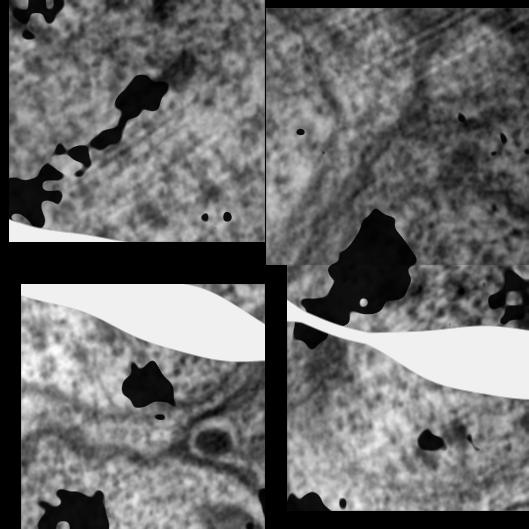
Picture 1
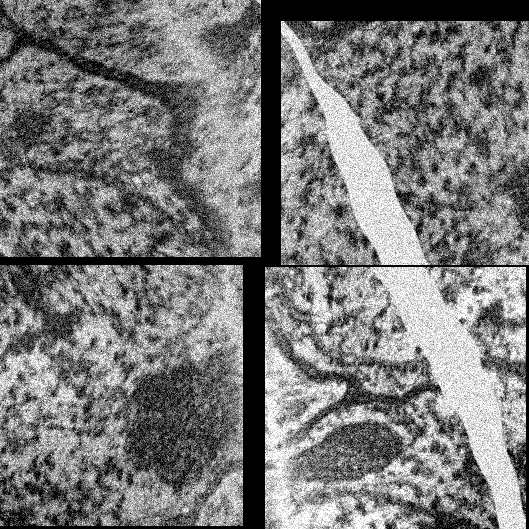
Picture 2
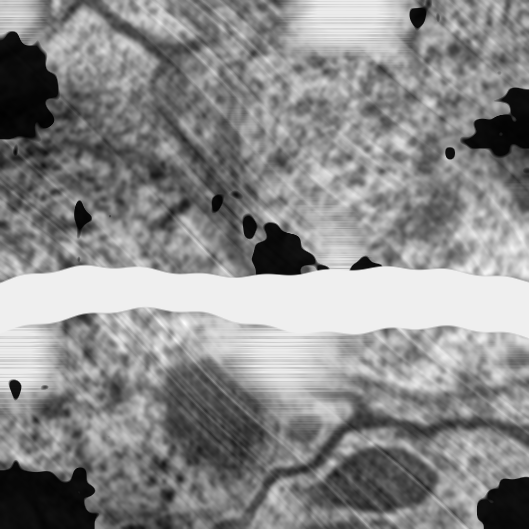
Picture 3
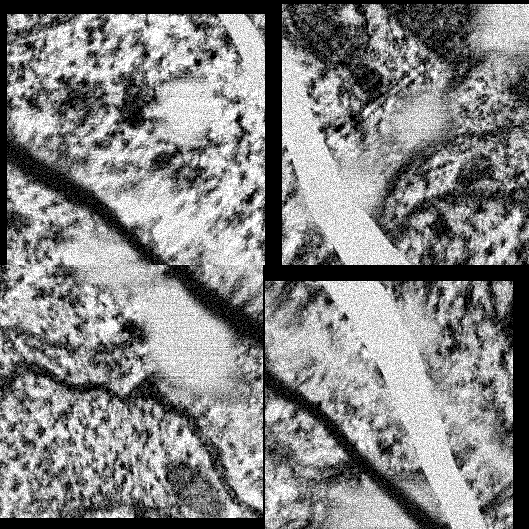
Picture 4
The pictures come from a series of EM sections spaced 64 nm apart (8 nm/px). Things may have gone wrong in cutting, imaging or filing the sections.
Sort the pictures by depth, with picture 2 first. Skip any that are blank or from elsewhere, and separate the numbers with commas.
2, 3, 1, 4

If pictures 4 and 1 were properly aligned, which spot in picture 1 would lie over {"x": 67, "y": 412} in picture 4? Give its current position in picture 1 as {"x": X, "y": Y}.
{"x": 88, "y": 487}

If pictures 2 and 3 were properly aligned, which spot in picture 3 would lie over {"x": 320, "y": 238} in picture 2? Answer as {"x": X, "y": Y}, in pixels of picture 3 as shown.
{"x": 316, "y": 184}

